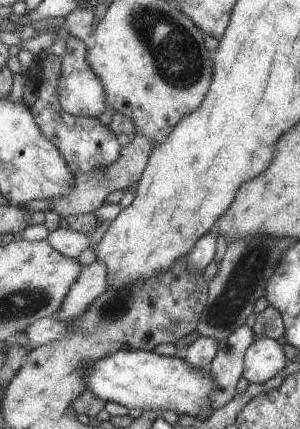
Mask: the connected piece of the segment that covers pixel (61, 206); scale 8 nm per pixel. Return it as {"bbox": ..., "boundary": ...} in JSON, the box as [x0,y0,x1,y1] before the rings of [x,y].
{"bbox":[48,133,153,218],"boundary":[[[139,133],[130,136],[130,140],[129,144],[121,149],[118,161],[115,161],[110,168],[105,167],[96,171],[75,174],[74,189],[67,196],[48,199],[51,202],[49,210],[58,212],[63,218],[84,215],[85,213],[95,212],[99,206],[103,206],[103,202],[107,200],[107,196],[113,190],[127,191],[133,189],[146,168],[146,162],[149,153],[152,152],[153,144],[146,136]]]}

